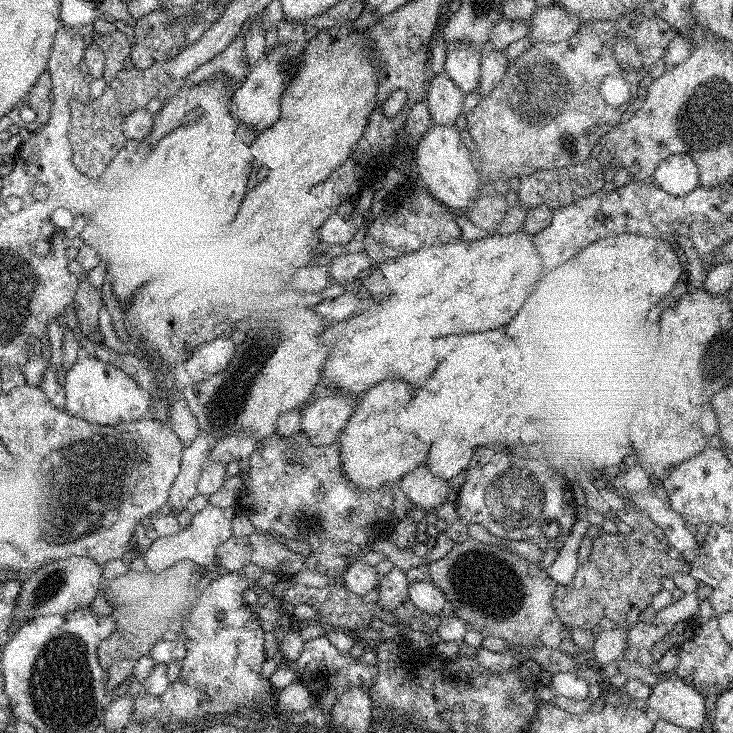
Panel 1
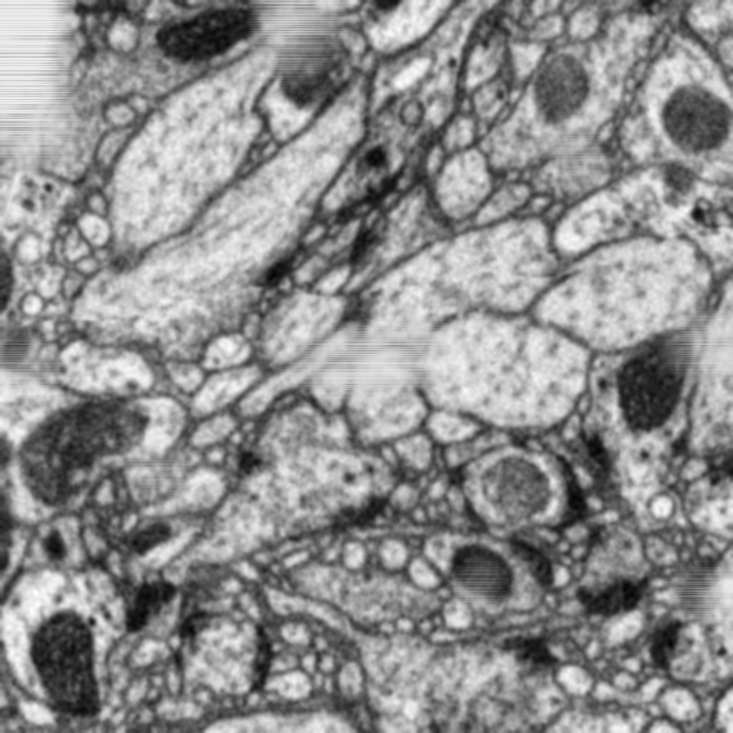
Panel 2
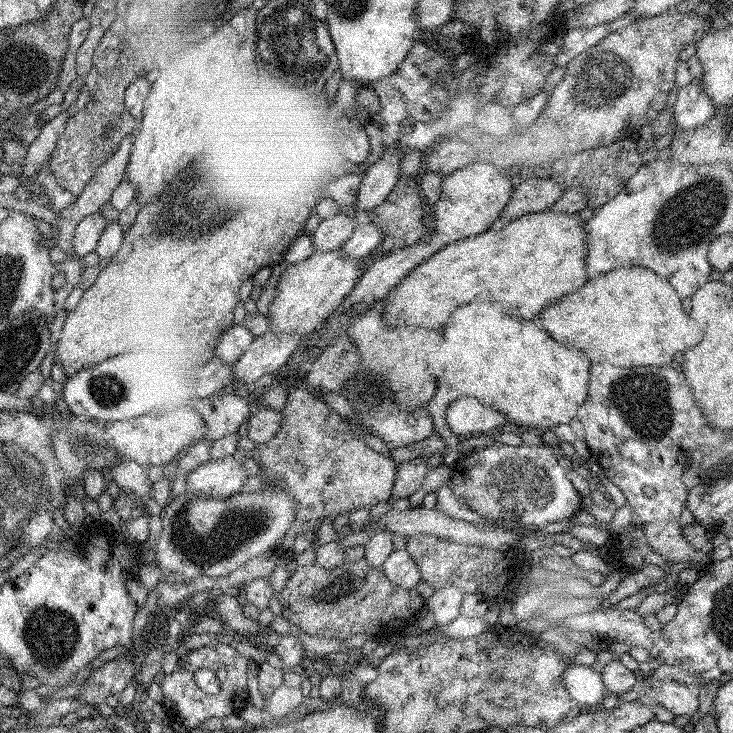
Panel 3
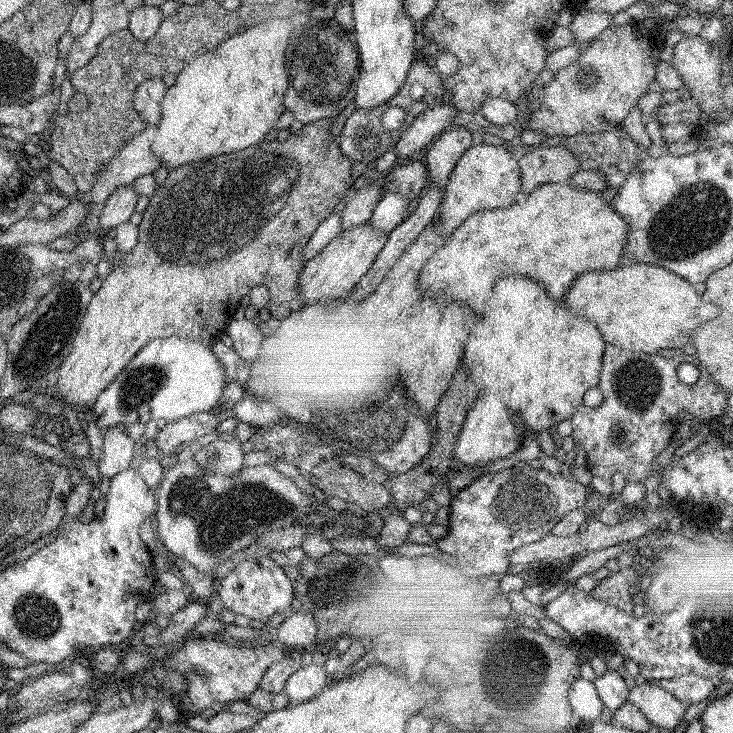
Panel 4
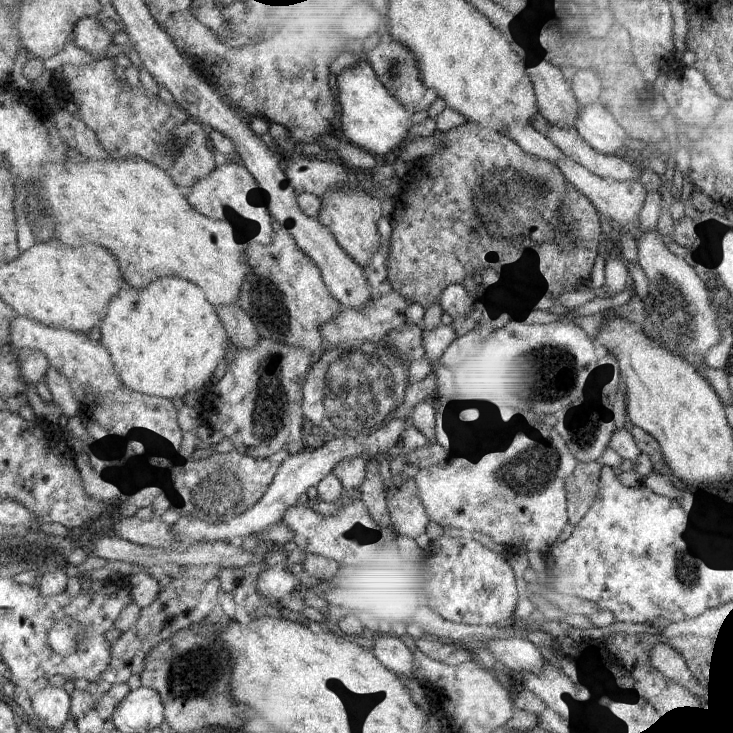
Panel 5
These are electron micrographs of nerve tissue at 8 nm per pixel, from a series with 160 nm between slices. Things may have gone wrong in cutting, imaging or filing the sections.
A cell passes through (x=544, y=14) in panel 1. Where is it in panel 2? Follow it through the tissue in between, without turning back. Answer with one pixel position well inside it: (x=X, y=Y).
(x=587, y=22)

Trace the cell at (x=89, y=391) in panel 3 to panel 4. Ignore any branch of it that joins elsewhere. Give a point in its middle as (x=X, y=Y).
(x=172, y=378)

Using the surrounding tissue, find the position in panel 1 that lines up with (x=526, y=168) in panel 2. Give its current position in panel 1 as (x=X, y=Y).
(x=523, y=163)

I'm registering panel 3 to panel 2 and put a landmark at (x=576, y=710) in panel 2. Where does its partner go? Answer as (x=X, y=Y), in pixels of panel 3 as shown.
(x=564, y=703)

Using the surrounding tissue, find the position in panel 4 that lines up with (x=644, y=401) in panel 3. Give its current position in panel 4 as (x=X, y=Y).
(x=639, y=384)

